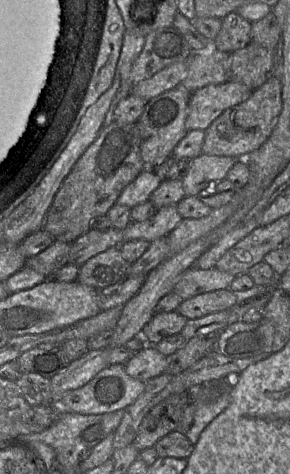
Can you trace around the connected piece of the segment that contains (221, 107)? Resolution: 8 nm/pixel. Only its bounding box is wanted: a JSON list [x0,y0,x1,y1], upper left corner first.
[186,80,251,132]

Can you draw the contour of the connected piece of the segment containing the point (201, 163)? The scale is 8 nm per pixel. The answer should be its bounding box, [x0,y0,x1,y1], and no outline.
[182,154,236,196]

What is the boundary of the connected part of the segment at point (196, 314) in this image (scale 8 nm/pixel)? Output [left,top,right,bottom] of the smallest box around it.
[178,288,237,319]

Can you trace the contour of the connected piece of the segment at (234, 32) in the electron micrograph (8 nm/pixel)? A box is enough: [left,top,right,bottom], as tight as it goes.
[215,12,252,53]

